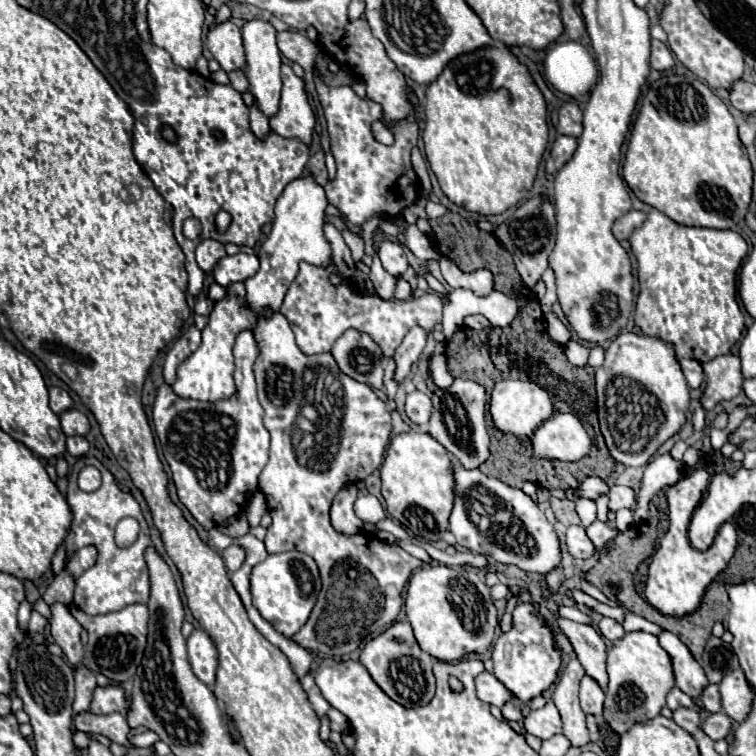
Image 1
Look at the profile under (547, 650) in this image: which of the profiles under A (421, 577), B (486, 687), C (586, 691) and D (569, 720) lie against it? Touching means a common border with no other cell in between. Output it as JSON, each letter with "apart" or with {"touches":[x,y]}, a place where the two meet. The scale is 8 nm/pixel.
{"A":{"touches":[493,640]},"B":{"touches":[502,683]},"C":"apart","D":{"touches":[558,673]}}

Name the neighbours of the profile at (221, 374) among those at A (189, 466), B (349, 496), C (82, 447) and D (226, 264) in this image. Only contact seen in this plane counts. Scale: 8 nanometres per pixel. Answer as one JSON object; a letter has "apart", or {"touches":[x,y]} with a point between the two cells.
{"A":{"touches":[232,376]},"B":"apart","C":"apart","D":{"touches":[234,283]}}

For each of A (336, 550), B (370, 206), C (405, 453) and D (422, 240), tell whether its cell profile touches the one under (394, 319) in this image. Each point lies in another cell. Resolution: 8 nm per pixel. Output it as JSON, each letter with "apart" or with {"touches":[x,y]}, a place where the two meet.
{"A":{"touches":[295,338]},"B":"apart","C":"apart","D":"apart"}

